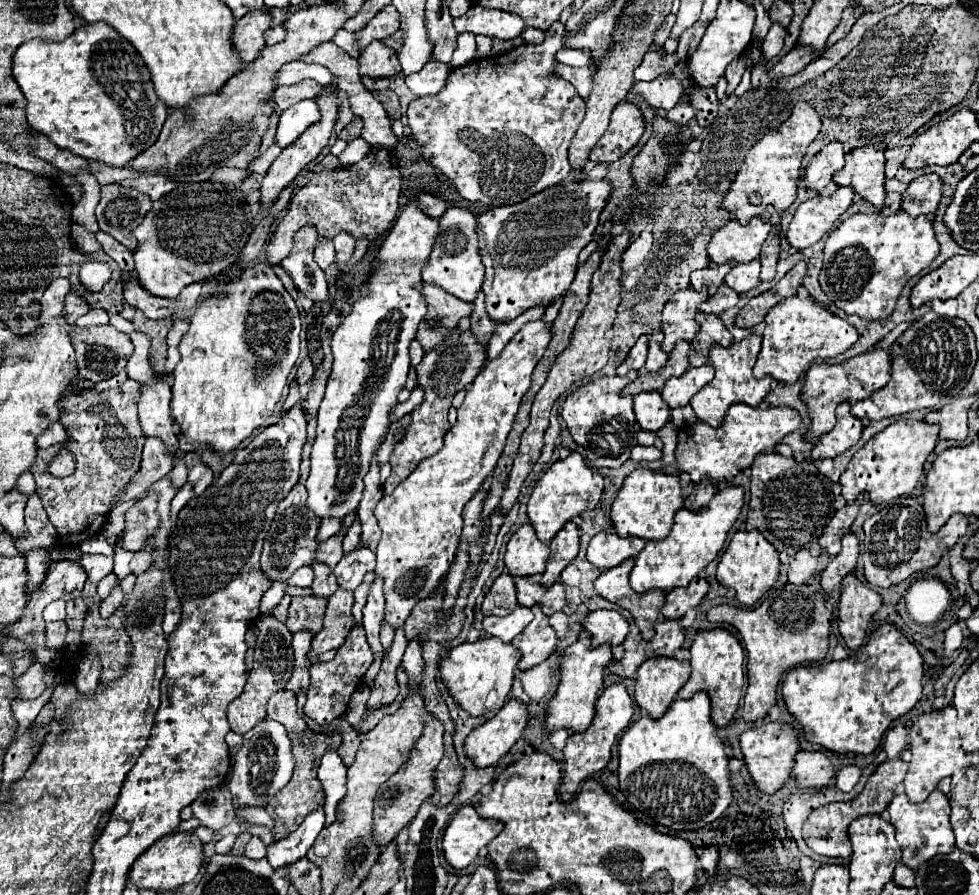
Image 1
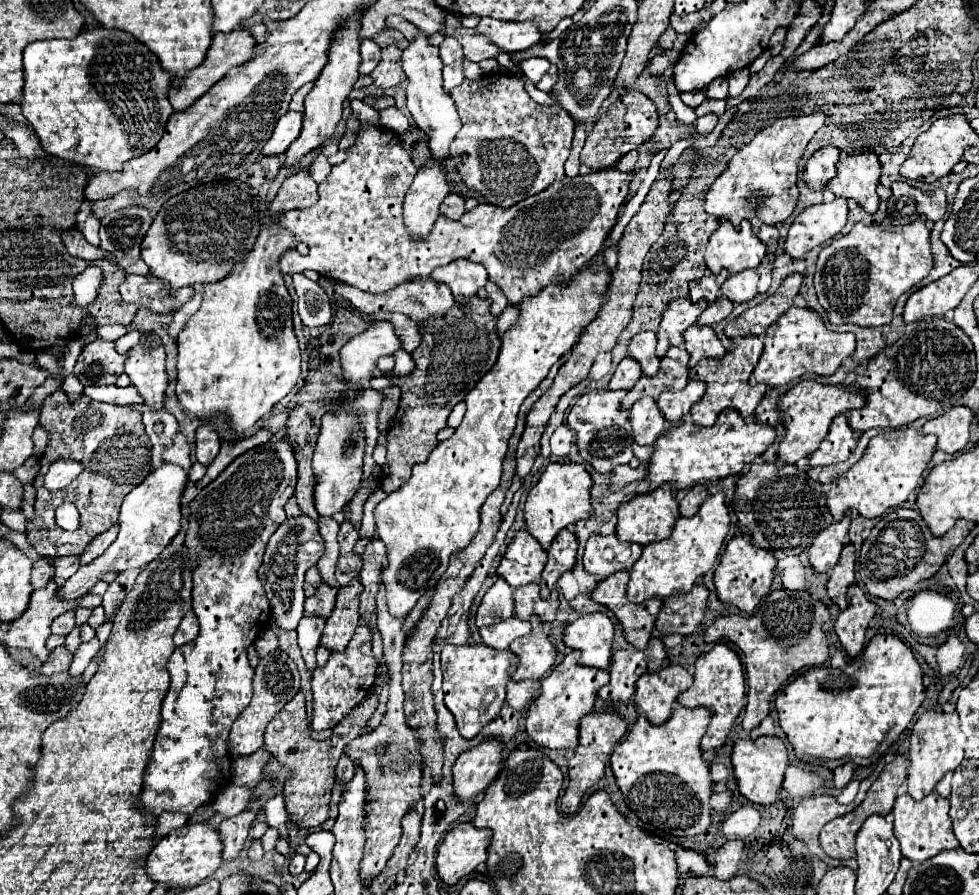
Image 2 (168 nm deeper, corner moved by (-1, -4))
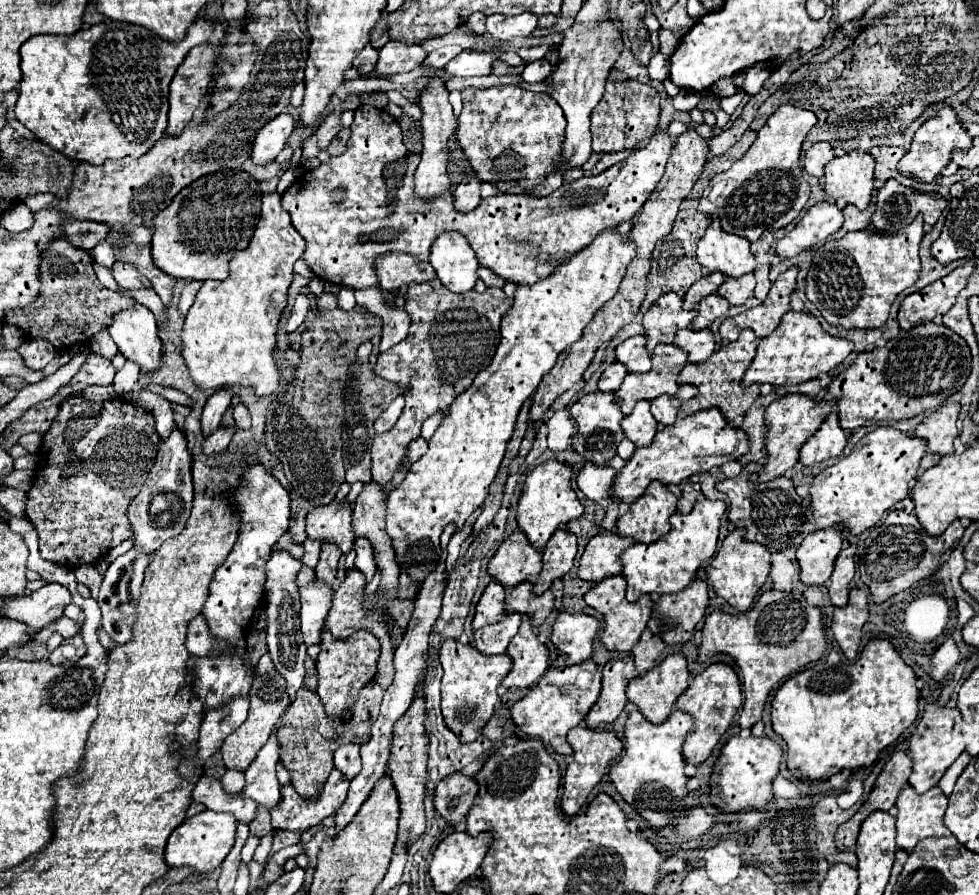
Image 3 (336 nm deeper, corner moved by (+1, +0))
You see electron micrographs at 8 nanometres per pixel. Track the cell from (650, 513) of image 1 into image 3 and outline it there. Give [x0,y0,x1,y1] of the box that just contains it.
[616,482,676,542]

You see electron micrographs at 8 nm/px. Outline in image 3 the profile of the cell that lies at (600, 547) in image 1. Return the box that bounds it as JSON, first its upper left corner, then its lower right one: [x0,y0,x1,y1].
[578,530,634,582]

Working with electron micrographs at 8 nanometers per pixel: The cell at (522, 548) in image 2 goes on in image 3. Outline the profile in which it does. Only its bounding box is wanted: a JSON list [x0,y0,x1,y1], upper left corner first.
[488,530,542,588]

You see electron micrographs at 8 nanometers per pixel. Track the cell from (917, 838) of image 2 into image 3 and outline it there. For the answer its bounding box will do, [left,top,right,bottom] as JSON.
[896,786,952,852]

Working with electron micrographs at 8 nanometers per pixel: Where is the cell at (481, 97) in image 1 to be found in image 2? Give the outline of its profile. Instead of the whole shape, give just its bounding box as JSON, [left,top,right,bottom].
[450,72,574,208]

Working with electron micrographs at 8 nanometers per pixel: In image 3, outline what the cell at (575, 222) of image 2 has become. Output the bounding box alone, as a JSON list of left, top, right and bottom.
[282,106,674,290]

